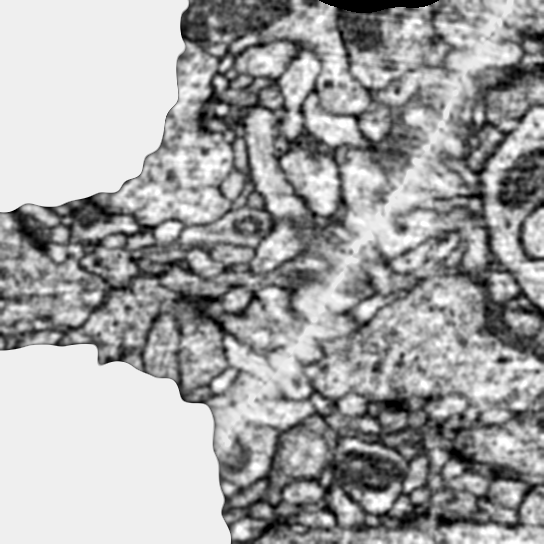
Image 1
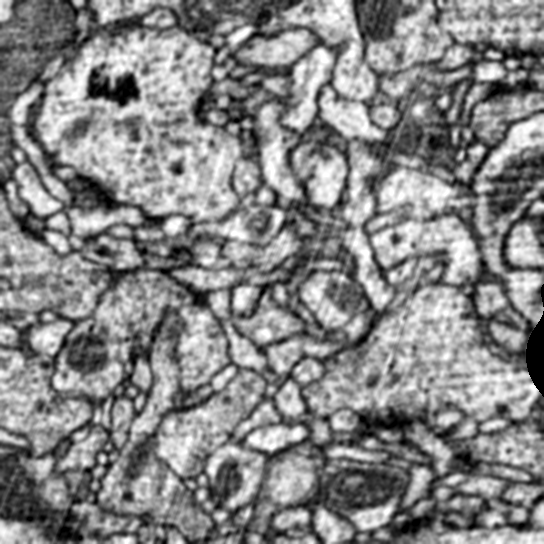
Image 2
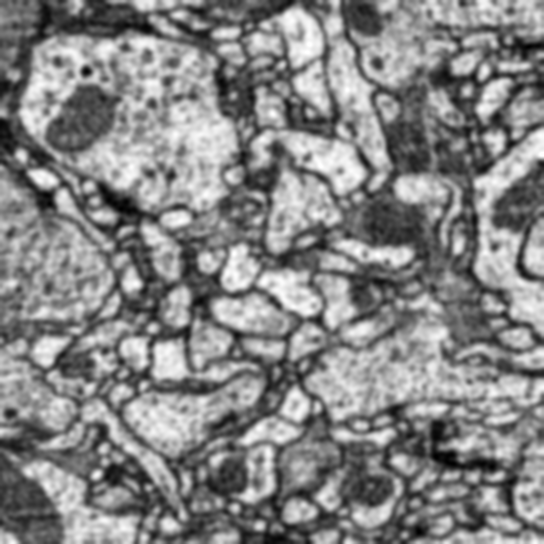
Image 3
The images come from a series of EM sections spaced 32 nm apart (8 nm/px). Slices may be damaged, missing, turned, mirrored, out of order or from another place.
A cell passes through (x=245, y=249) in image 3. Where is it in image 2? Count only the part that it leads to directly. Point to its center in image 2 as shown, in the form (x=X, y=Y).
(x=243, y=297)

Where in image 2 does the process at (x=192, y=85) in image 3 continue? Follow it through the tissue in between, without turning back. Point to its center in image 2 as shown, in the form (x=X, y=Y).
(x=126, y=110)

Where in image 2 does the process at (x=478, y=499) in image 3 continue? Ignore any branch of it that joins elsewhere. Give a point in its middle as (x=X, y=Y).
(x=525, y=494)

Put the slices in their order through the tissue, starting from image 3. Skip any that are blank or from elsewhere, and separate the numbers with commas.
3, 1, 2

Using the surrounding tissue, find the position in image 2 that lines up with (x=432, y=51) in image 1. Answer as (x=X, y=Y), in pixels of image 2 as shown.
(x=435, y=45)

